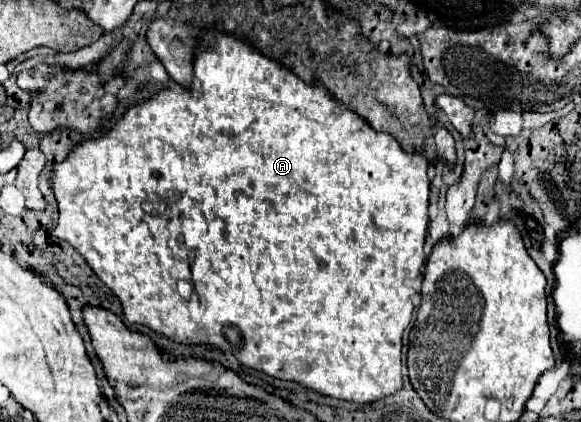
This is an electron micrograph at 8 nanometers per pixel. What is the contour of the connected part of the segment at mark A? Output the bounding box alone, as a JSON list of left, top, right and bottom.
[48,30,430,404]

